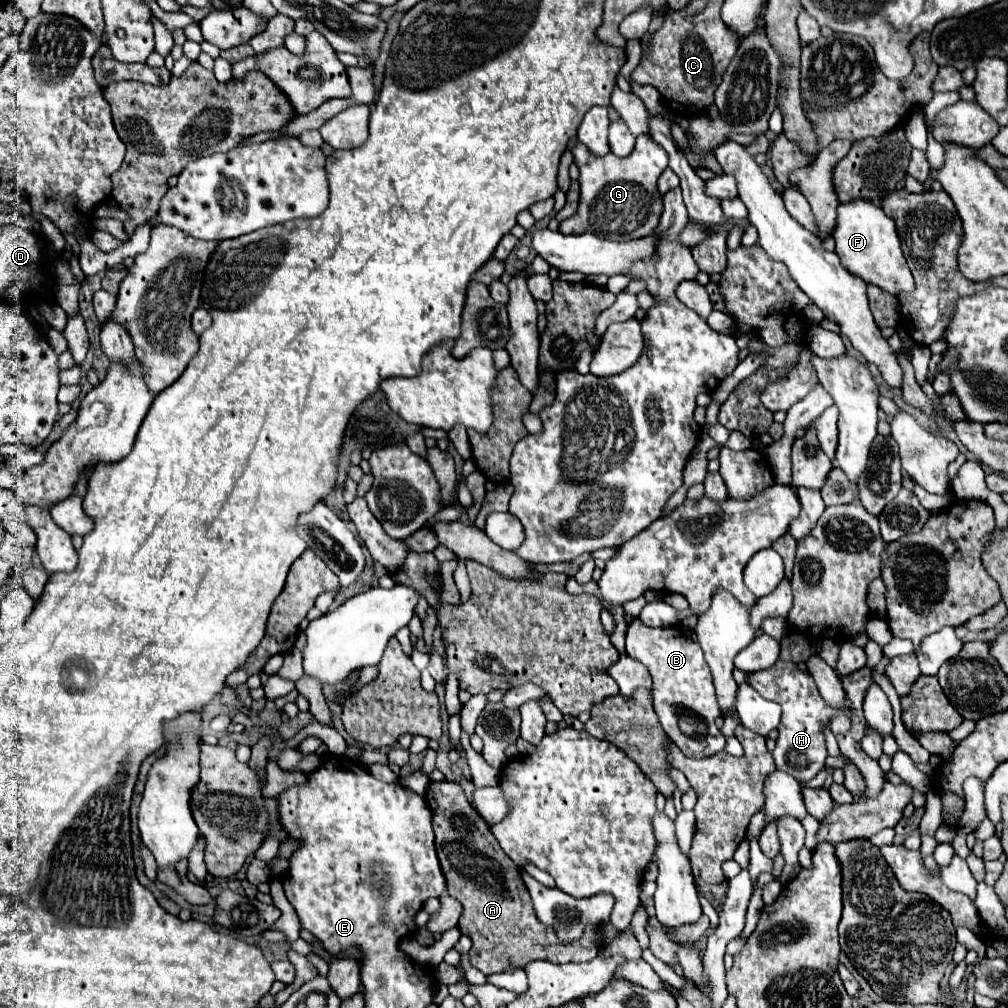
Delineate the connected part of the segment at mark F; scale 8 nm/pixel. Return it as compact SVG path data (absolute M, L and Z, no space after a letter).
M853 200L849 204L841 204L837 210L837 226L833 238L837 242L837 254L851 274L863 278L867 284L875 284L883 288L883 292L899 296L901 292L915 290L915 282L907 260L901 252L901 242L895 230L895 222L875 204L865 200Z

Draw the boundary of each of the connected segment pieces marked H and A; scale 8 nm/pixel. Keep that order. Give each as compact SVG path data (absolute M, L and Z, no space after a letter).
M777 660L771 668L749 674L747 682L763 698L777 702L783 708L783 718L781 718L781 724L777 728L779 738L777 738L777 746L773 750L775 766L779 770L791 774L799 782L809 782L825 766L827 748L825 748L823 728L835 716L835 710L821 698L817 686L813 682L813 676L809 672L799 670L797 664L793 664L793 662Z
M431 782L425 794L433 810L433 830L437 856L447 878L447 894L463 904L459 918L461 934L473 940L471 964L483 974L505 972L509 966L523 968L531 960L585 962L601 950L601 926L587 926L579 942L559 942L551 926L539 924L531 896L519 876L519 866L503 854L489 826L473 810L465 792L455 782Z

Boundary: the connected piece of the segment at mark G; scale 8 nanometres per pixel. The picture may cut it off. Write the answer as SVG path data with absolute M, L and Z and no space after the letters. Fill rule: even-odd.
M639 136L635 150L627 158L607 154L605 158L591 158L583 144L575 144L573 160L579 168L581 198L575 216L563 220L559 230L563 234L599 234L599 238L615 238L615 242L627 242L645 238L659 222L663 200L657 190L657 178L667 168L667 152L649 136Z

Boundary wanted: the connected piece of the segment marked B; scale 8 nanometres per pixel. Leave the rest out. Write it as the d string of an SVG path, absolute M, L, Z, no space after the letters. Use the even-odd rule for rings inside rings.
M635 618L627 628L625 642L627 654L645 664L653 678L653 706L671 742L689 758L709 758L721 752L725 736L715 726L715 718L719 716L715 686L695 634L685 626L649 628Z

